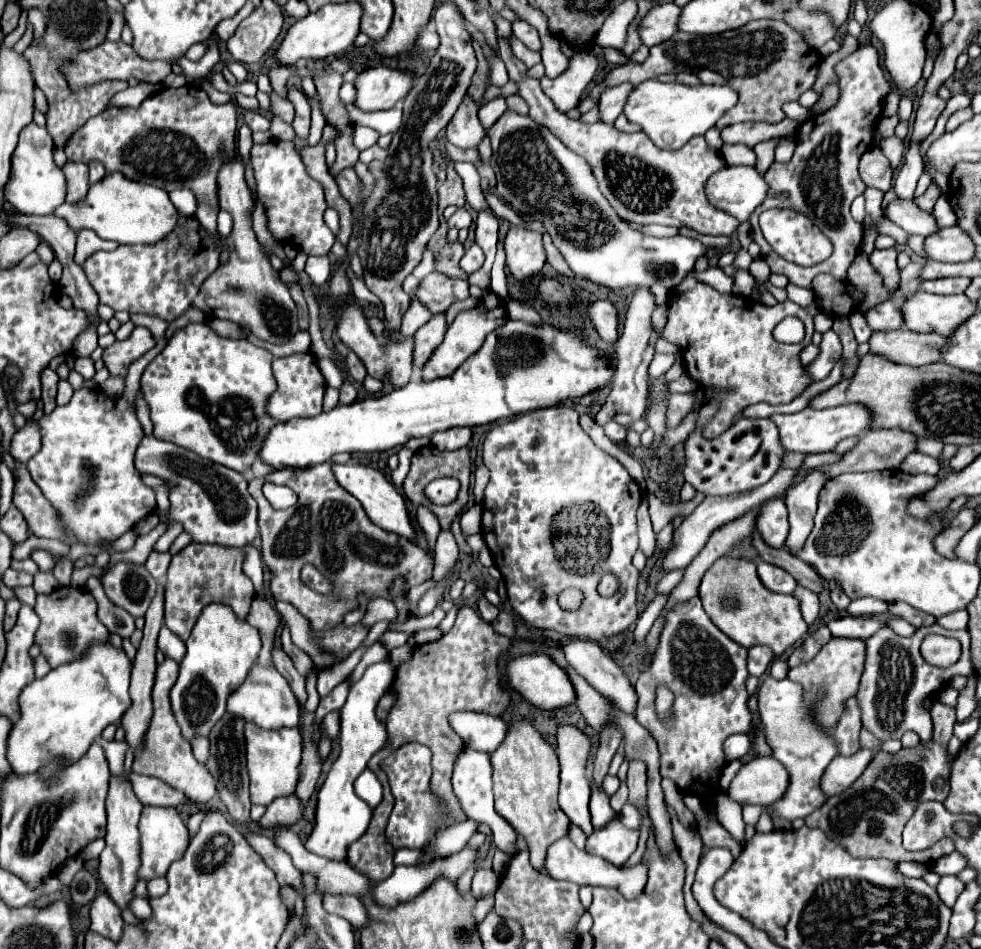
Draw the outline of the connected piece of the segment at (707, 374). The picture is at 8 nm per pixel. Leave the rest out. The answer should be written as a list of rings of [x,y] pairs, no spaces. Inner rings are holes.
[[[685,278],[677,288],[673,288],[663,338],[681,348],[687,374],[701,386],[733,388],[731,392],[715,396],[715,400],[721,402],[721,412],[705,426],[707,440],[713,440],[729,430],[735,416],[743,408],[759,402],[785,404],[809,386],[809,376],[805,376],[799,352],[811,342],[815,316],[817,304],[801,308],[785,300],[775,306],[765,306],[753,298],[721,294],[695,278]],[[787,316],[797,316],[805,324],[803,342],[781,344],[773,338],[773,328]]]

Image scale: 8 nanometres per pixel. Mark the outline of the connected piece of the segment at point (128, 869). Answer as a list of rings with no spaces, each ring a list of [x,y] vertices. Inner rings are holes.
[[[111,774],[109,780],[109,792],[107,792],[107,834],[105,834],[105,850],[101,852],[101,864],[99,864],[99,880],[103,882],[105,890],[113,900],[119,904],[119,908],[129,908],[129,902],[133,900],[133,886],[137,882],[137,868],[139,868],[139,814],[143,810],[143,804],[135,796],[129,776],[115,776]]]

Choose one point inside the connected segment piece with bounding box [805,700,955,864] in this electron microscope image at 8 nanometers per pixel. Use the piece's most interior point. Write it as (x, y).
(868, 817)

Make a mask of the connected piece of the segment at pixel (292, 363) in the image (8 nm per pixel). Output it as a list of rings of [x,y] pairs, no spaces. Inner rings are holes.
[[[309,352],[293,354],[287,358],[275,358],[273,376],[277,380],[277,390],[269,398],[267,412],[273,416],[275,422],[285,422],[295,416],[317,416],[321,412],[321,402],[325,394],[325,378],[317,366],[317,360]]]

